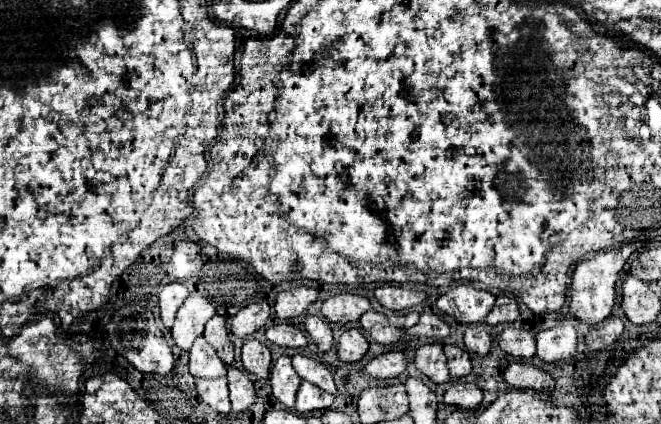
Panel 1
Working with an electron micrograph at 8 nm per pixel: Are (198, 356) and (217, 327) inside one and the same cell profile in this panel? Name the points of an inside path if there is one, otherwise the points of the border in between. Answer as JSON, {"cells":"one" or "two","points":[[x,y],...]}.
{"cells":"two","points":[[203,336],[226,365]]}

